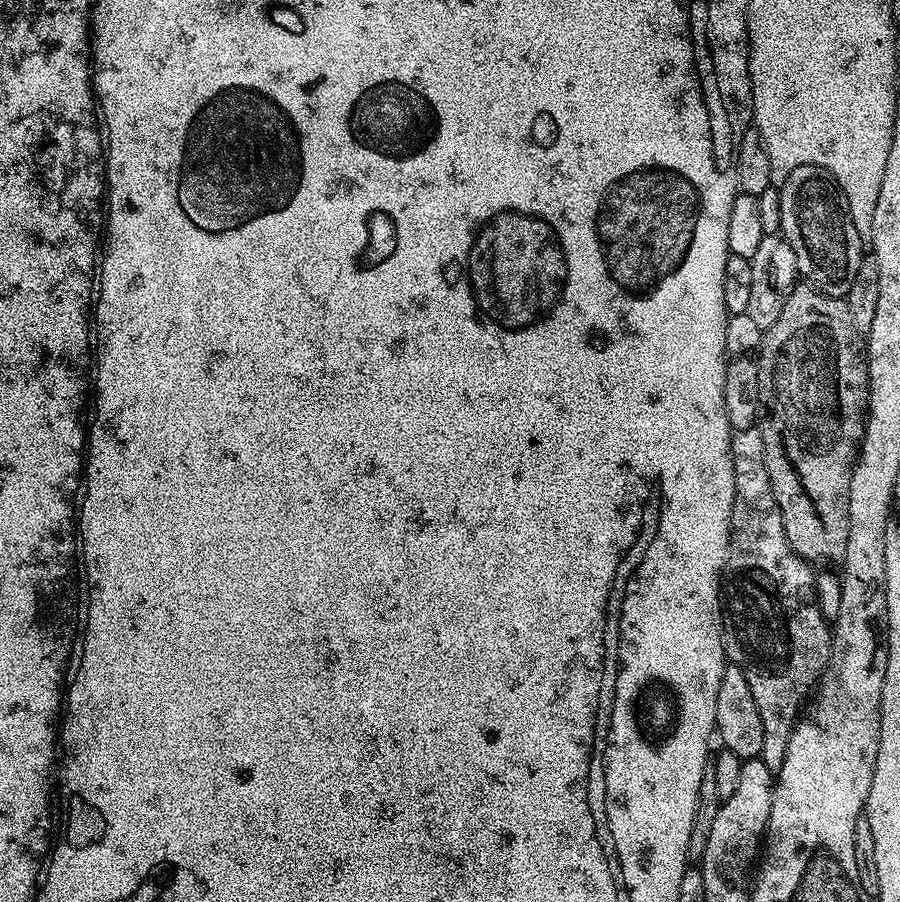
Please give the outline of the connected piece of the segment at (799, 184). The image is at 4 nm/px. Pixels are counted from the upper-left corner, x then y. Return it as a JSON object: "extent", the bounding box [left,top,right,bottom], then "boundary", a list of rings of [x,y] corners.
{"extent":[780,166,866,297],"boundary":[[[798,166],[780,189],[780,232],[785,240],[790,242],[796,259],[796,270],[801,277],[804,276],[811,287],[819,292],[825,292],[827,296],[847,297],[850,290],[850,282],[854,282],[854,274],[858,274],[858,266],[866,253],[860,245],[858,230],[854,230],[854,222],[850,218],[850,210],[844,195],[840,193],[840,187],[829,176],[828,171],[819,166]]]}

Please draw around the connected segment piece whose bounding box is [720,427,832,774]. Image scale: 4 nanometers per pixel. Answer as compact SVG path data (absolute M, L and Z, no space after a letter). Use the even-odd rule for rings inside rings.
M759 427L733 432L732 465L732 529L728 539L728 556L724 559L720 593L720 610L724 621L724 655L727 663L738 666L738 670L746 674L750 694L754 694L754 703L762 714L762 750L758 758L766 762L766 766L775 774L780 771L786 758L786 746L790 746L790 734L796 726L798 713L828 664L832 649L832 629L829 621L820 613L819 602L816 600L816 581L813 570L808 569L811 568L809 561L797 556L787 540L782 514L767 476Z

